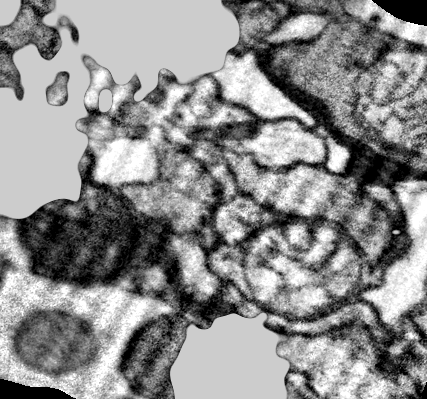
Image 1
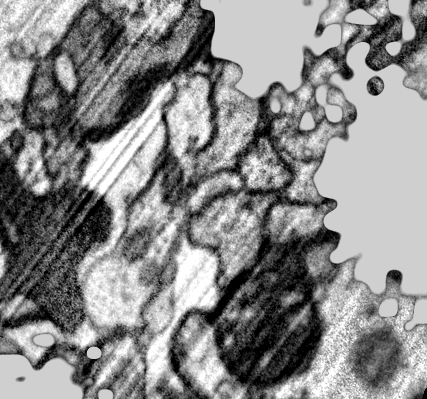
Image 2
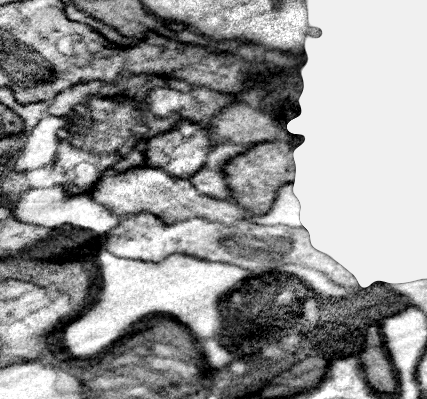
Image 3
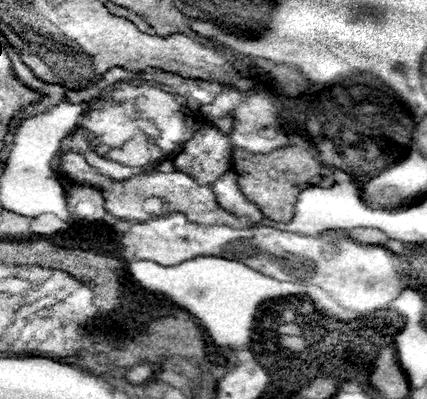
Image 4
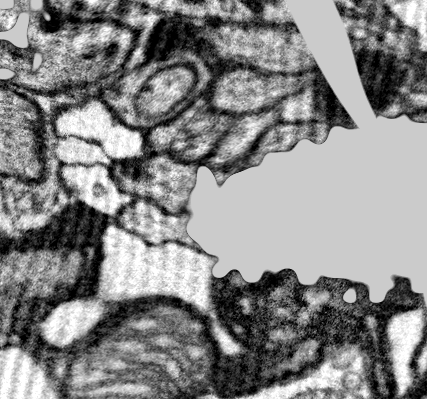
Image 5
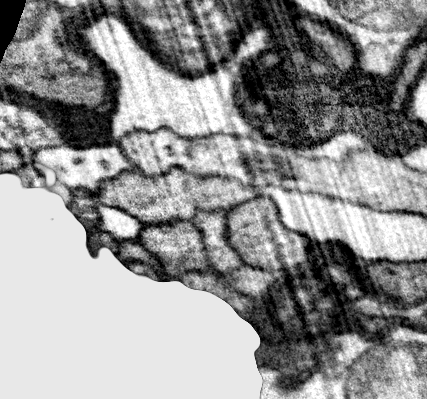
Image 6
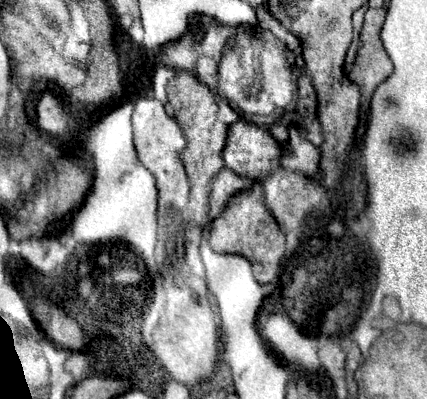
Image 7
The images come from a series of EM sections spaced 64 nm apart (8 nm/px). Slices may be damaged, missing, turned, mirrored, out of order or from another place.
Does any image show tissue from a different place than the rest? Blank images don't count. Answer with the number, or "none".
none

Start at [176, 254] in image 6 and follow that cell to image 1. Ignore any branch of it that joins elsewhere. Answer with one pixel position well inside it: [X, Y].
[233, 219]

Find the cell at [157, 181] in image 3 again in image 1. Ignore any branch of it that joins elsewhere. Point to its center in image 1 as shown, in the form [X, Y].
[306, 190]

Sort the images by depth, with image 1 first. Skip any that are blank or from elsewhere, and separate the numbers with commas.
1, 2, 4, 7, 3, 6, 5

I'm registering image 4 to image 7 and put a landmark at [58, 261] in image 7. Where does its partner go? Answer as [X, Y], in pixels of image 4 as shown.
[253, 370]

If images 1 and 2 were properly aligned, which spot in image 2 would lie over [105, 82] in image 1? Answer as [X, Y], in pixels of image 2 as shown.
[117, 292]

